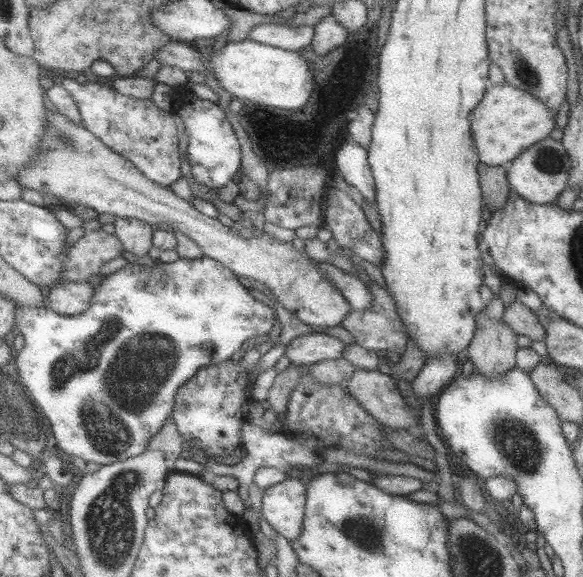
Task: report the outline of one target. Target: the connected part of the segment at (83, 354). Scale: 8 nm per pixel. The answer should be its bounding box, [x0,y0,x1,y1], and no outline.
[16,255,276,465]

